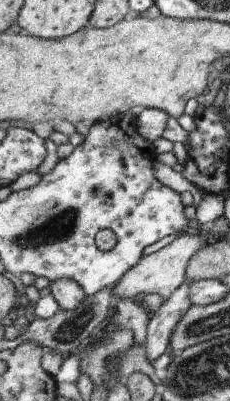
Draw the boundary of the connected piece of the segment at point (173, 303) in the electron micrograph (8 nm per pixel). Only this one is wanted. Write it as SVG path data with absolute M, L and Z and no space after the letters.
M186 279L182 283L182 287L178 287L178 291L163 302L156 313L150 315L147 329L149 335L145 345L148 359L152 365L158 361L158 357L168 353L171 348L172 332L192 307L192 297L190 297L190 285L192 283L194 280Z

